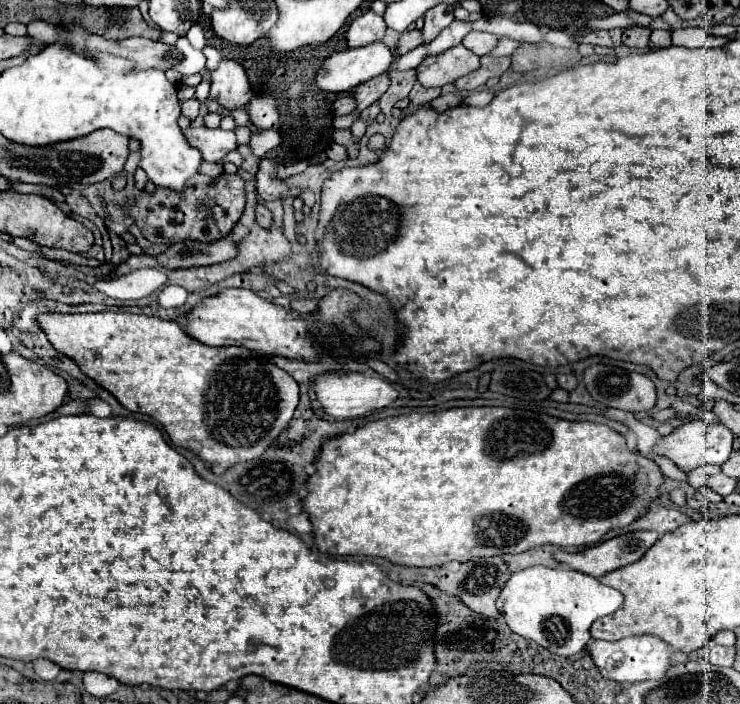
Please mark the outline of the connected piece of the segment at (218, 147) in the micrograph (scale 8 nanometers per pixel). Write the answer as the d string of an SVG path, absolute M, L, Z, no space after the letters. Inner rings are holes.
M188 126L184 132L186 142L196 148L206 162L222 160L230 150L236 150L236 134L226 130L210 130L206 126Z

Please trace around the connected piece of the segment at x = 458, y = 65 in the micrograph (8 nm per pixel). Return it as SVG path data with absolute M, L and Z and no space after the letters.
M458 44L442 54L426 56L416 68L416 80L426 88L446 86L456 82L456 78L474 72L480 66L480 58L472 54L466 46Z

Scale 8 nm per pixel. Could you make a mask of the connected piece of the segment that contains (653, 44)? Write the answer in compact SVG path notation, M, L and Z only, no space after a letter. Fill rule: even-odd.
M653 30L649 39L650 49L660 49L671 45L671 31L668 30Z

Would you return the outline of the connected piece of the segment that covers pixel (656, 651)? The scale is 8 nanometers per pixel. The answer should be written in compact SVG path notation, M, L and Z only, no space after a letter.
M632 636L632 638L622 638L616 642L606 642L606 640L594 640L588 644L588 652L592 660L596 662L598 670L602 672L604 678L616 680L616 682L644 682L644 680L660 680L666 670L670 668L670 648L664 640L656 636Z

